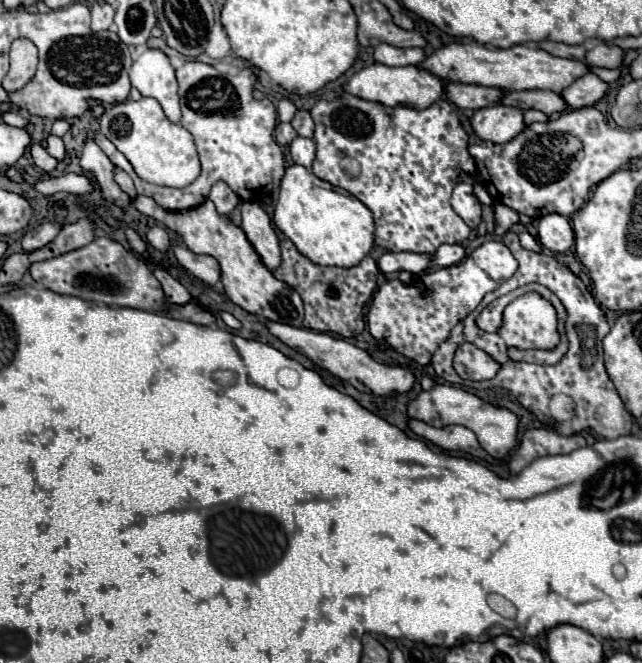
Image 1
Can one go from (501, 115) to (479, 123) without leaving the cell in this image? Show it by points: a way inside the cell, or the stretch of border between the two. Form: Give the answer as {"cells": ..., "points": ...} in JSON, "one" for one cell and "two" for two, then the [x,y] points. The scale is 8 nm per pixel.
{"cells":"one","points":[[479,126]]}

